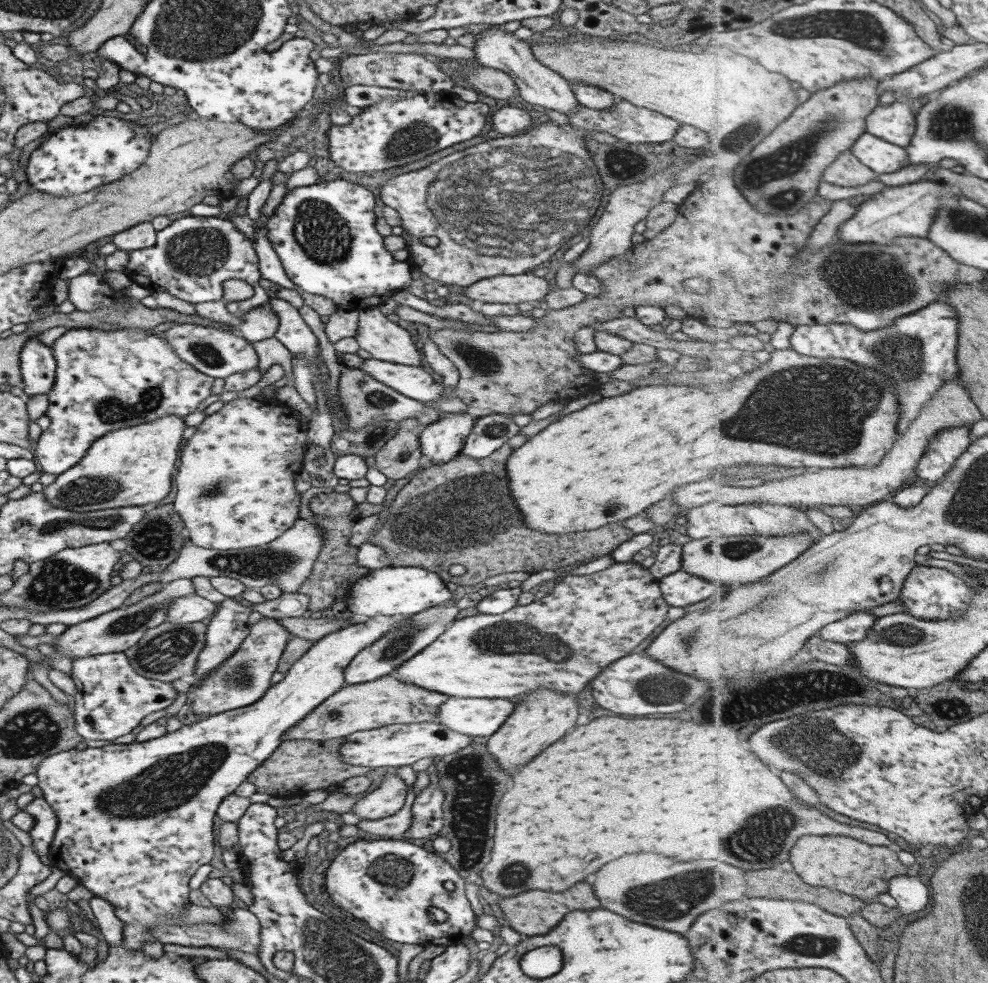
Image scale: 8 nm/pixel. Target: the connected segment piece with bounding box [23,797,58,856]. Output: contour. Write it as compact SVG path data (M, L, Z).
M35 797L28 806L24 806L23 812L32 815L36 821L36 824L28 831L32 838L33 851L38 856L48 854L58 826L58 818L54 810L43 798Z

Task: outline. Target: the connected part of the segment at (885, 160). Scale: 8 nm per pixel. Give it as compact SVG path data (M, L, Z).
M870 132L853 146L852 150L864 164L873 168L878 174L900 172L909 165L910 153L903 147Z

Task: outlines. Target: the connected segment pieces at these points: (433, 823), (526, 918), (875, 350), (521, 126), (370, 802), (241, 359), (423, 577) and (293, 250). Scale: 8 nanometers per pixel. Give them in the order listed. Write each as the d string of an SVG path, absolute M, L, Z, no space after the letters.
M429 783L422 788L412 804L412 820L404 833L404 840L428 839L432 834L438 834L443 826L444 801L445 792L440 783Z
M578 882L570 890L560 892L560 894L542 892L542 890L530 890L530 892L518 894L514 898L502 899L499 906L503 910L506 920L510 922L510 927L524 935L524 937L531 937L550 932L564 918L564 914L568 914L572 910L594 910L600 904L598 904L598 900L596 900L590 884Z
M938 302L938 304L934 304L934 306L928 306L926 310L920 310L918 314L912 313L910 316L900 317L897 320L896 325L889 326L888 328L882 330L870 330L870 332L866 332L866 330L860 330L858 326L846 324L846 323L832 323L829 325L798 325L796 328L796 333L792 335L792 349L797 350L800 354L806 356L815 356L816 358L844 358L846 360L850 360L852 362L858 362L862 366L876 366L876 370L882 370L882 374L886 374L888 378L892 378L894 382L896 382L896 390L898 390L898 400L900 400L900 404L902 404L902 416L901 421L899 422L899 431L901 434L905 434L911 426L915 423L917 418L920 418L922 411L925 409L925 406L929 404L930 400L932 400L939 392L941 388L950 380L954 380L958 374L960 374L960 368L958 368L958 336L960 334L960 320L958 320L958 310L956 308L952 308L950 304L946 304L946 302Z
M516 103L497 109L490 118L490 124L492 135L514 136L532 126L532 117L522 109L522 103Z
M395 769L389 770L378 788L352 806L352 814L363 820L390 817L402 810L408 788Z
M178 323L177 326L160 333L160 336L172 345L174 352L183 361L189 362L196 370L214 378L225 379L233 374L259 368L259 356L252 344L243 337L232 335L226 331L198 326L198 324Z
M388 566L370 571L356 579L346 594L346 606L354 615L366 617L417 615L431 606L441 605L451 599L452 593L446 588L438 574L415 566Z
M344 179L288 190L276 212L267 221L266 235L288 279L297 289L330 298L338 309L362 312L384 303L394 291L408 286L412 280L411 266L406 261L398 262L393 258L394 254L384 247L384 238L376 230L374 208L378 204L378 198L366 187Z

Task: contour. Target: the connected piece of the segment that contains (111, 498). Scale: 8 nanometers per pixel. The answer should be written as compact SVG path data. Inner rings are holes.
M168 414L138 426L111 430L102 438L95 440L82 460L72 469L60 474L52 484L43 489L42 493L52 506L72 512L157 505L160 500L168 496L172 488L172 474L176 470L178 456L181 456L180 444L182 444L182 433L186 427L184 418L176 414Z

